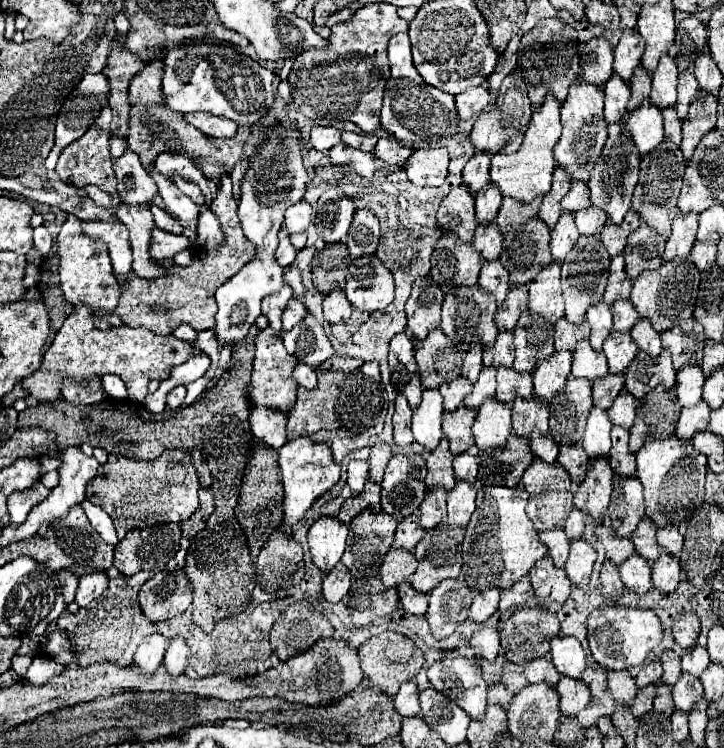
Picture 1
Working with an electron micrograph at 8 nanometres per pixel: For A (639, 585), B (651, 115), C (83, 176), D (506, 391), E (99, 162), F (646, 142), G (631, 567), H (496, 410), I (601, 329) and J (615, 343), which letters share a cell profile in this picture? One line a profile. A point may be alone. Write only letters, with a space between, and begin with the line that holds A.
A G
B F
C E
D
H
I
J

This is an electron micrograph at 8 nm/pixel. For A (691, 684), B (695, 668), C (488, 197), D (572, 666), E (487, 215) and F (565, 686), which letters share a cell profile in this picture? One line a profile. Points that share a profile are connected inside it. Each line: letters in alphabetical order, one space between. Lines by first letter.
A
B
C E
D
F

